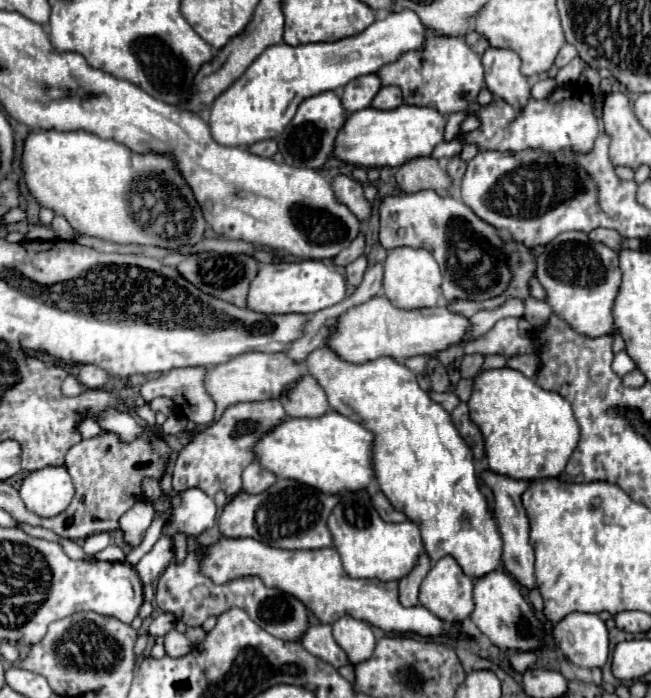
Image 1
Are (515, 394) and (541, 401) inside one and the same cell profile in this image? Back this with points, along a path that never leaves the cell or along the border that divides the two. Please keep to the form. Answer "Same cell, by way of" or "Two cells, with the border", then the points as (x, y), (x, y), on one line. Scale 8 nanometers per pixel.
Same cell, by way of (527, 400)

